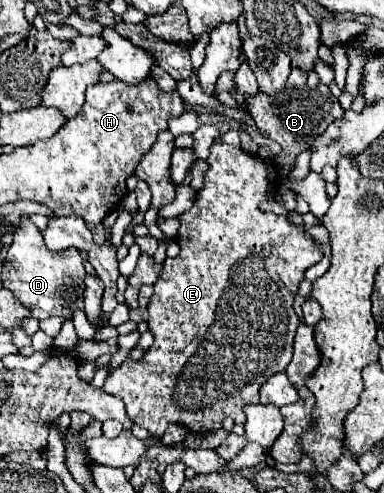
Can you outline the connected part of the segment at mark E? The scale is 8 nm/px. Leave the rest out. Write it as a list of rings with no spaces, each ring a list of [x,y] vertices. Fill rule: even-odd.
[[[216,144],[210,148],[210,156],[208,156],[208,172],[204,176],[204,188],[198,192],[196,196],[196,202],[194,206],[180,214],[178,220],[180,220],[180,228],[178,228],[178,236],[176,236],[176,242],[180,246],[180,254],[176,258],[168,258],[164,262],[164,270],[158,278],[158,282],[154,282],[154,294],[148,302],[148,312],[150,312],[150,318],[148,318],[148,328],[150,332],[154,334],[154,344],[150,346],[150,350],[146,352],[144,358],[140,360],[124,360],[118,368],[114,368],[106,382],[104,382],[104,390],[116,398],[120,398],[124,404],[126,404],[126,412],[128,412],[128,418],[146,428],[152,436],[160,438],[166,430],[168,424],[182,424],[184,428],[188,428],[190,432],[210,432],[210,430],[220,430],[222,428],[222,420],[224,418],[232,418],[236,424],[244,424],[244,406],[246,404],[258,404],[258,388],[262,386],[262,382],[266,378],[270,378],[272,374],[276,372],[284,372],[286,366],[290,364],[292,360],[292,344],[294,344],[294,332],[300,324],[292,304],[294,304],[294,298],[296,298],[296,292],[298,292],[298,284],[300,280],[304,278],[304,270],[310,268],[312,264],[320,262],[322,260],[322,248],[320,248],[320,242],[316,242],[302,226],[296,226],[292,224],[286,216],[278,216],[274,212],[264,212],[260,208],[260,204],[264,202],[270,202],[268,194],[270,190],[276,188],[276,180],[278,180],[278,168],[274,162],[266,160],[266,158],[260,158],[258,154],[250,154],[242,148],[236,148],[236,146],[228,146],[228,144]]]

